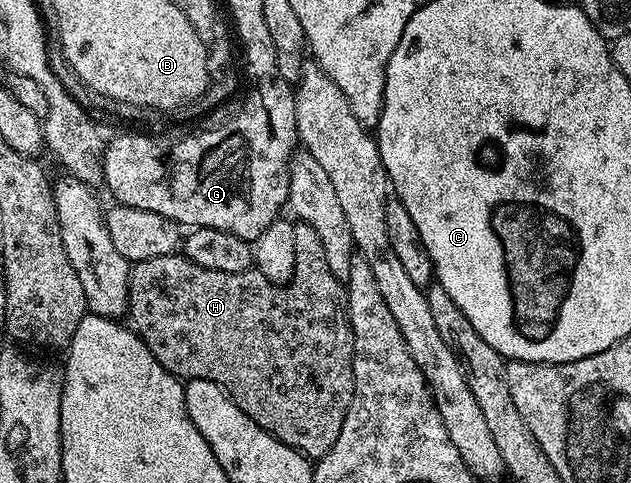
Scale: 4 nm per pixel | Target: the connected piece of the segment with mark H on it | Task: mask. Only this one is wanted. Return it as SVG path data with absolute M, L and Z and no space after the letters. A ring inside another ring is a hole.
M300 221L295 224L294 236L294 249L296 249L294 271L292 279L283 286L277 286L257 269L249 269L238 273L224 273L203 268L202 265L195 264L194 261L185 258L180 253L167 255L166 257L154 257L137 263L131 268L128 276L127 318L136 334L150 349L150 353L154 353L154 357L171 375L175 375L184 381L189 379L214 381L254 422L262 425L262 429L266 429L274 437L278 437L278 441L290 445L295 451L301 451L309 459L315 461L331 456L334 441L338 441L338 433L342 433L342 421L346 421L346 413L352 404L352 394L356 388L353 373L353 333L348 319L347 288L330 271L329 262L327 262L324 254L324 246L318 233L308 222ZM272 343L276 343L276 347L292 347L292 351L284 351L284 355L280 355L280 359L292 359L292 371L288 371L288 375L292 375L292 379L280 379L280 383L276 383L276 379L272 379ZM280 387L288 387L288 395L284 395L284 391L280 391Z

